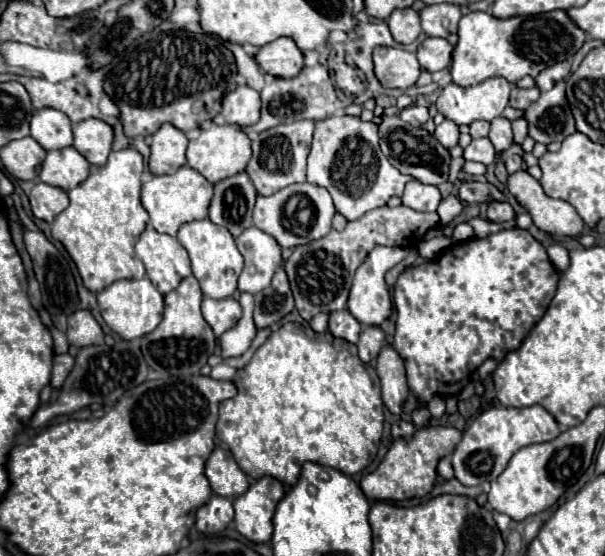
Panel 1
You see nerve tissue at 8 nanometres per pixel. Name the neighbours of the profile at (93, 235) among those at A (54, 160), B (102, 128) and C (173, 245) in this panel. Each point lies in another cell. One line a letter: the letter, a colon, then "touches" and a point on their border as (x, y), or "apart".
A: touches (82, 182)
B: touches (105, 162)
C: touches (137, 257)

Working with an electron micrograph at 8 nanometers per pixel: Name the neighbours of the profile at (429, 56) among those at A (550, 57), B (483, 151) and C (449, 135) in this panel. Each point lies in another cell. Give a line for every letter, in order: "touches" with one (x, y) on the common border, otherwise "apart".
A: touches (452, 58)
B: apart
C: apart

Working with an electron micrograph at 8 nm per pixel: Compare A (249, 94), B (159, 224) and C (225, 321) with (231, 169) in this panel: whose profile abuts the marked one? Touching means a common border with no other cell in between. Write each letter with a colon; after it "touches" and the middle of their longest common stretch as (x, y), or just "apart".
A: touches (234, 125)
B: touches (200, 173)
C: apart

